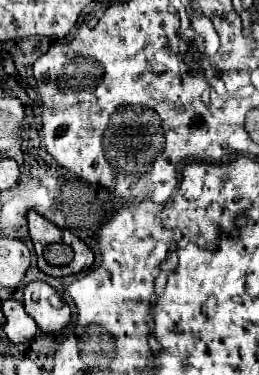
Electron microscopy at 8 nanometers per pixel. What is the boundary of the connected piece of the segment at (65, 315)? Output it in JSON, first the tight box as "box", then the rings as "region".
{"box":[22,282,70,332],"region":[[[28,282],[22,304],[44,332],[58,332],[70,322],[70,306],[46,282]]]}

